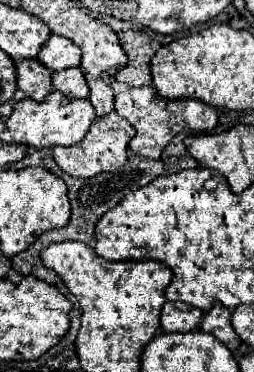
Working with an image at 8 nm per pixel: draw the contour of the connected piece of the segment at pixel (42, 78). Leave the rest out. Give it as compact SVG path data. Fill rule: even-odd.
M20 60L16 64L18 88L32 100L42 102L52 92L52 72L38 60Z

